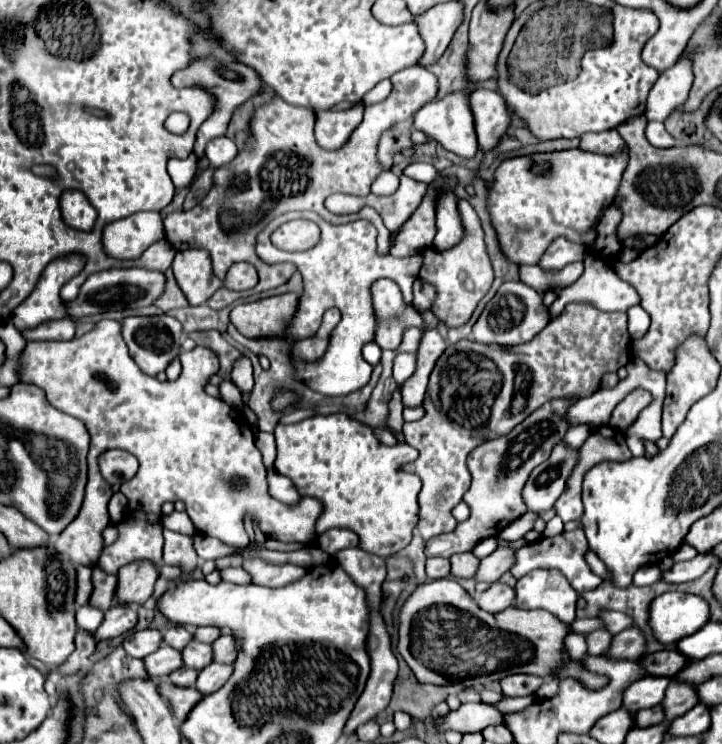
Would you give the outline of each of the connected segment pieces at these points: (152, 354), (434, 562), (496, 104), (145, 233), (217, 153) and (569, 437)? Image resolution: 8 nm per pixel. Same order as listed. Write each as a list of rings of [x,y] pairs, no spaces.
[[[161,314],[161,316],[131,316],[131,318],[125,318],[121,322],[121,326],[123,326],[123,340],[129,346],[131,358],[149,376],[155,376],[157,372],[165,370],[167,364],[175,356],[179,356],[179,352],[181,352],[179,322],[171,316],[167,316],[167,314]]]
[[[437,556],[437,558],[427,558],[425,570],[427,570],[427,578],[429,578],[429,580],[445,578],[445,576],[449,576],[449,560],[447,560],[447,558],[441,558],[441,556]]]
[[[480,87],[472,91],[468,99],[479,146],[483,150],[491,150],[505,134],[505,128],[511,122],[509,112],[503,106],[503,98],[496,91]]]
[[[139,212],[103,228],[105,254],[119,260],[139,258],[151,242],[165,238],[159,212]]]
[[[221,136],[221,138],[211,140],[207,144],[205,156],[207,156],[211,168],[221,168],[221,166],[225,166],[227,162],[231,162],[237,156],[237,146],[227,136]]]
[[[579,425],[571,427],[562,440],[568,447],[571,446],[571,448],[579,448],[588,438],[590,433],[591,429],[589,425]]]

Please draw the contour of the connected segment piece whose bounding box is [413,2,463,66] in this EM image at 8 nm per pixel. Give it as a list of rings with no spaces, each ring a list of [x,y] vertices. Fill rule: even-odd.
[[[461,2],[437,4],[431,10],[413,18],[413,22],[419,26],[419,34],[425,42],[425,52],[419,58],[419,66],[431,66],[433,62],[437,62],[443,56],[455,30],[461,24],[461,18],[463,18]]]

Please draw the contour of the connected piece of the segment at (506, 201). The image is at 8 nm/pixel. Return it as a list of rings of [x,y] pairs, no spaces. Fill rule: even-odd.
[[[627,146],[621,148],[617,154],[597,154],[573,148],[561,152],[541,152],[541,154],[505,158],[495,170],[495,180],[487,190],[487,212],[497,232],[497,240],[505,258],[517,266],[539,264],[543,252],[559,236],[567,236],[567,240],[577,242],[581,246],[591,246],[597,238],[595,236],[597,222],[617,194],[627,162],[629,162]]]

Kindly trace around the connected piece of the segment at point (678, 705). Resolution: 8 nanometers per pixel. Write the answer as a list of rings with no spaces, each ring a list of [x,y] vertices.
[[[671,682],[665,690],[665,698],[661,700],[661,708],[665,720],[671,722],[673,718],[691,710],[699,700],[695,698],[695,686],[683,686],[679,682]]]

